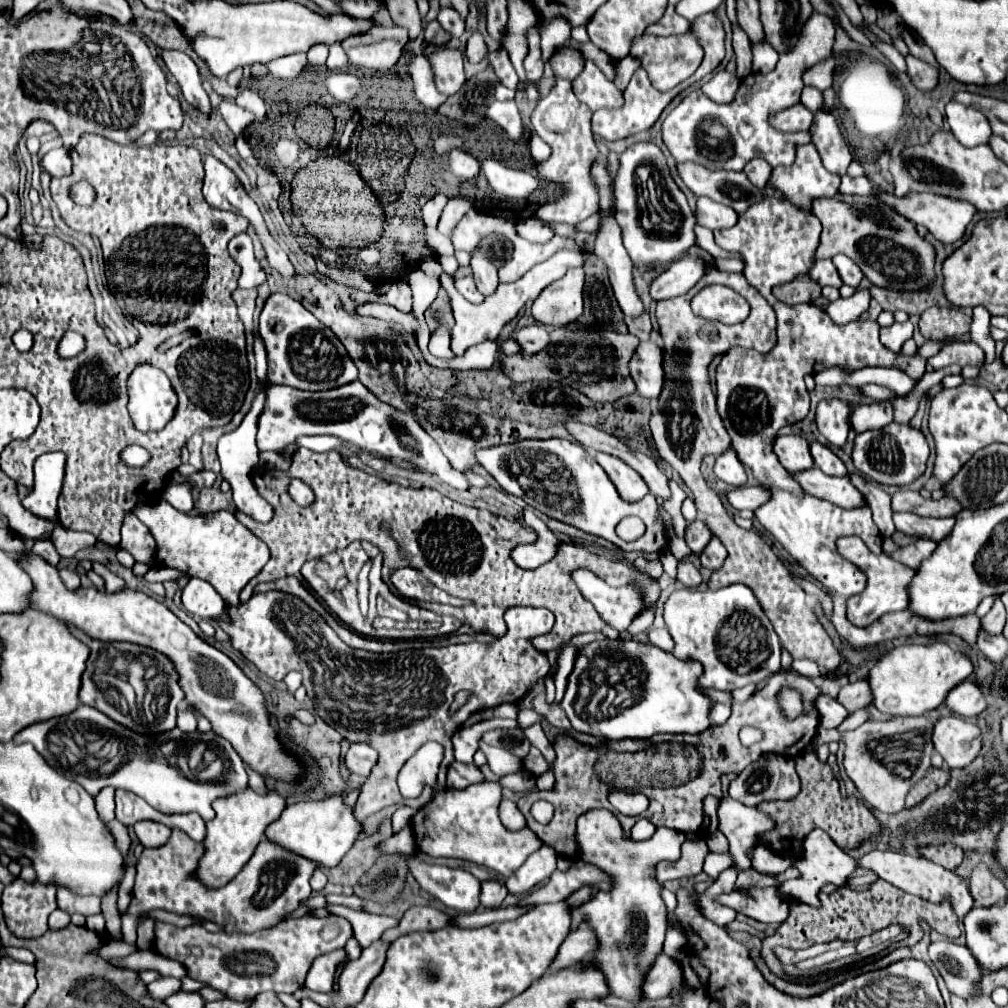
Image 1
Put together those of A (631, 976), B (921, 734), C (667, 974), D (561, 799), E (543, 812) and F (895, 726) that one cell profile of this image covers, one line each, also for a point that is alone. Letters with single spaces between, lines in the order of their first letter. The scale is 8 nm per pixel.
A
B F
C
D
E

